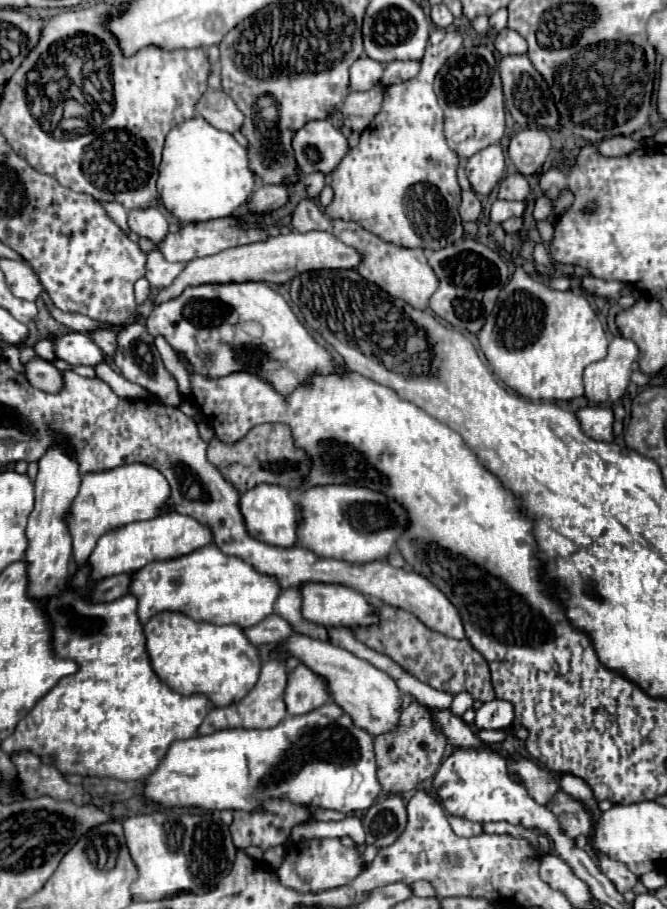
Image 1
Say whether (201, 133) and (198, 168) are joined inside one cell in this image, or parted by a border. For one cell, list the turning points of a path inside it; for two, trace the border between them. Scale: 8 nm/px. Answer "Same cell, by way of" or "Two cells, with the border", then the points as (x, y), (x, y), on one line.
Same cell, by way of (196, 151)

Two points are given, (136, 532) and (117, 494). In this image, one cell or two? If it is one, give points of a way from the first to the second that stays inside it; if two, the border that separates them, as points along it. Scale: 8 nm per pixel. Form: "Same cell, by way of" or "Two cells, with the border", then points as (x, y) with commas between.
Two cells, with the border (106, 534), (110, 533), (111, 531), (114, 531), (115, 529), (123, 528), (123, 525), (136, 523), (137, 521), (148, 521), (159, 516)

